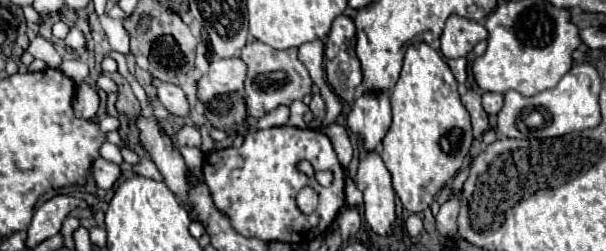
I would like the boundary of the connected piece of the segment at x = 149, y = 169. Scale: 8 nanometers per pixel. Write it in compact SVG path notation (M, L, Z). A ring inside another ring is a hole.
M141 151L139 153L139 163L133 167L133 173L135 175L143 175L143 177L151 177L151 179L155 179L155 181L161 181L163 177L161 177L161 173L157 171L157 167L155 167L155 163Z

